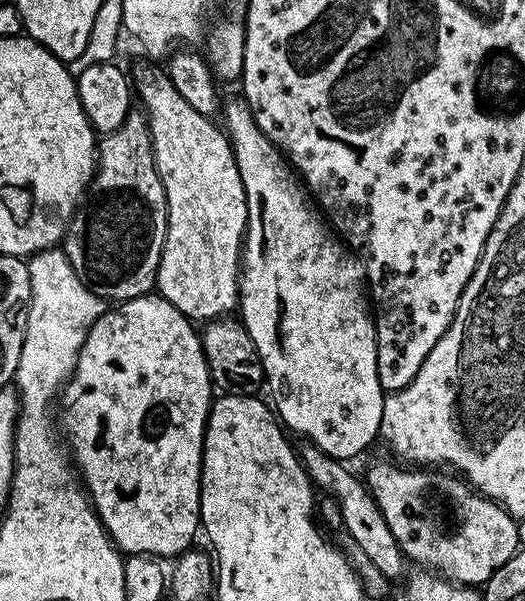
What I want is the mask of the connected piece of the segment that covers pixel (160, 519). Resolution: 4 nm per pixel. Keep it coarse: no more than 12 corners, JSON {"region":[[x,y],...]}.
{"region":[[156,293],[91,325],[59,405],[118,551],[201,527],[215,386]]}

